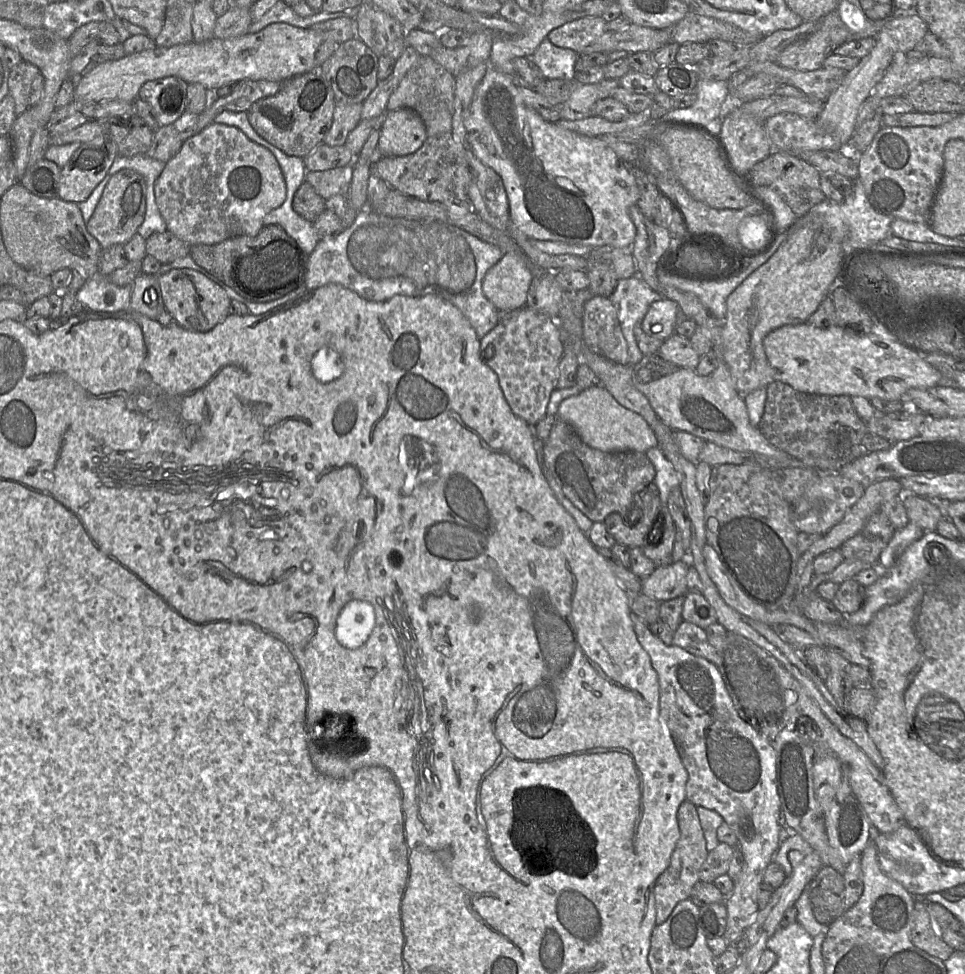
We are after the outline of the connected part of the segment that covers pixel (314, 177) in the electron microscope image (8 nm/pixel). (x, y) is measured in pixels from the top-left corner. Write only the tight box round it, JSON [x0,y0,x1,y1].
[305,165,352,201]

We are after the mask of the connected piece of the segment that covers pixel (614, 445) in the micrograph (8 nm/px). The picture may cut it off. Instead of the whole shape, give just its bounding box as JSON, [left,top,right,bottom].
[557,385,658,453]

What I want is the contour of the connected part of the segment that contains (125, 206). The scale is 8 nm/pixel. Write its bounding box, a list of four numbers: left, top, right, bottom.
[87,169,147,248]

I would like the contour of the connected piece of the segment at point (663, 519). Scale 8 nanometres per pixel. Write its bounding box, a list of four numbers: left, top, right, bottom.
[641,501,676,567]

